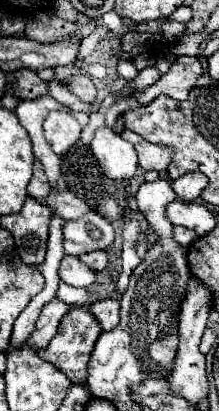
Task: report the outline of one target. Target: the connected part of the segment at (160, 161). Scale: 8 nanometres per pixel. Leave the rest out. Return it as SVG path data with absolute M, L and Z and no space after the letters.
M125 129L121 133L123 139L127 139L129 143L133 143L137 155L139 155L139 165L143 169L155 169L155 171L165 171L169 167L169 161L173 157L173 149L169 149L167 145L153 145L149 141L145 141L141 135Z

